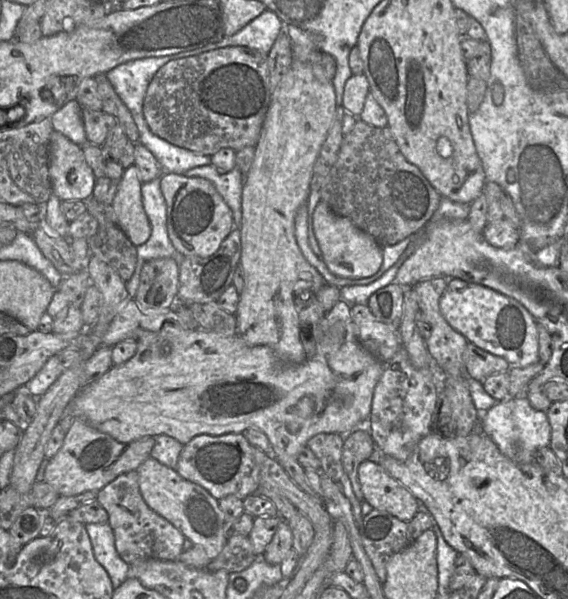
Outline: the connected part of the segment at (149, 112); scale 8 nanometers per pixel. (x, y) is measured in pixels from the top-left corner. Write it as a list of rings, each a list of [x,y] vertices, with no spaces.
[[[226,46],[172,60],[162,66],[148,83],[140,117],[158,137],[175,146],[211,156],[224,148],[237,151],[256,146],[273,92],[267,54],[245,46]]]

